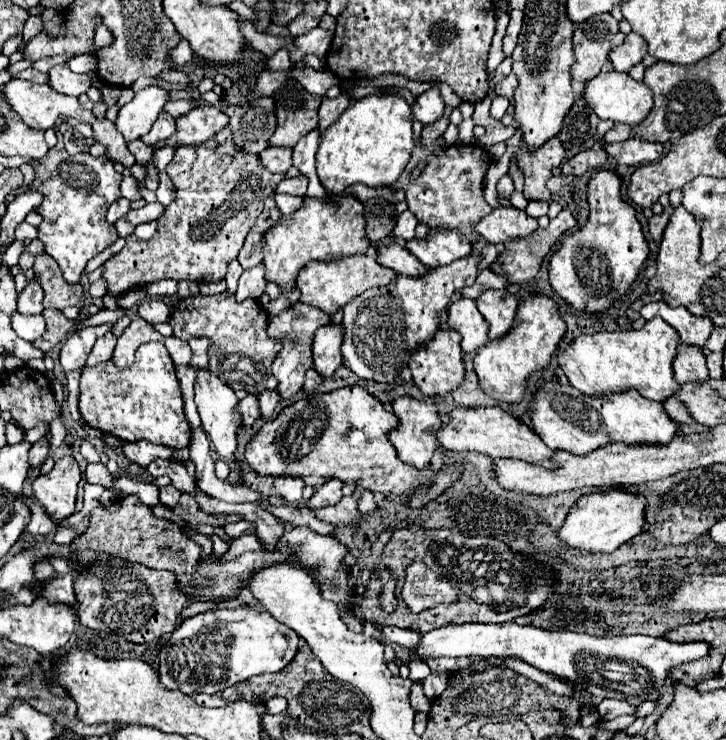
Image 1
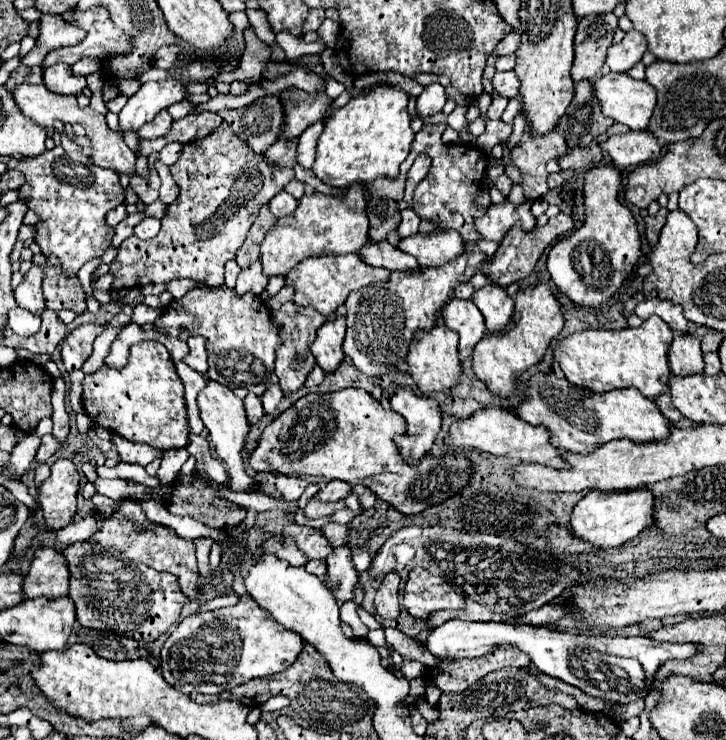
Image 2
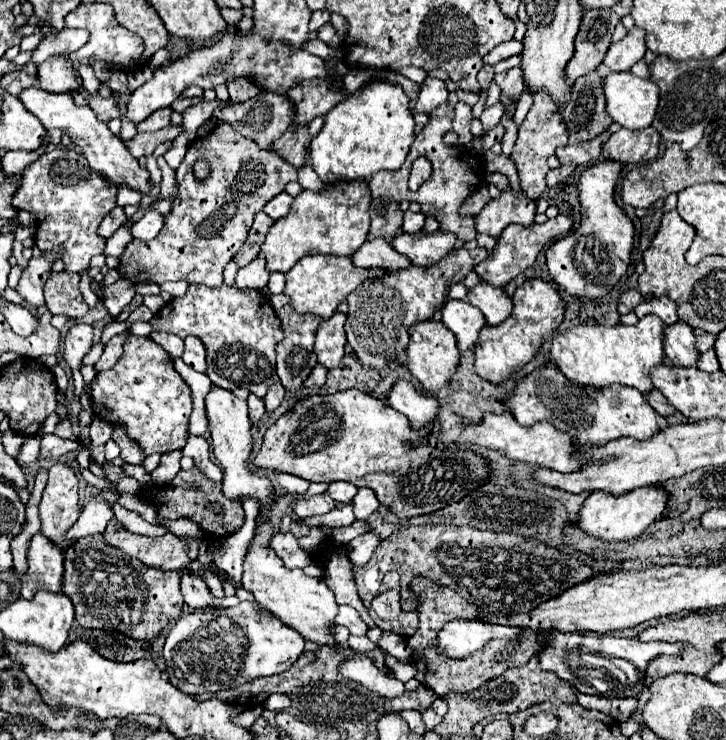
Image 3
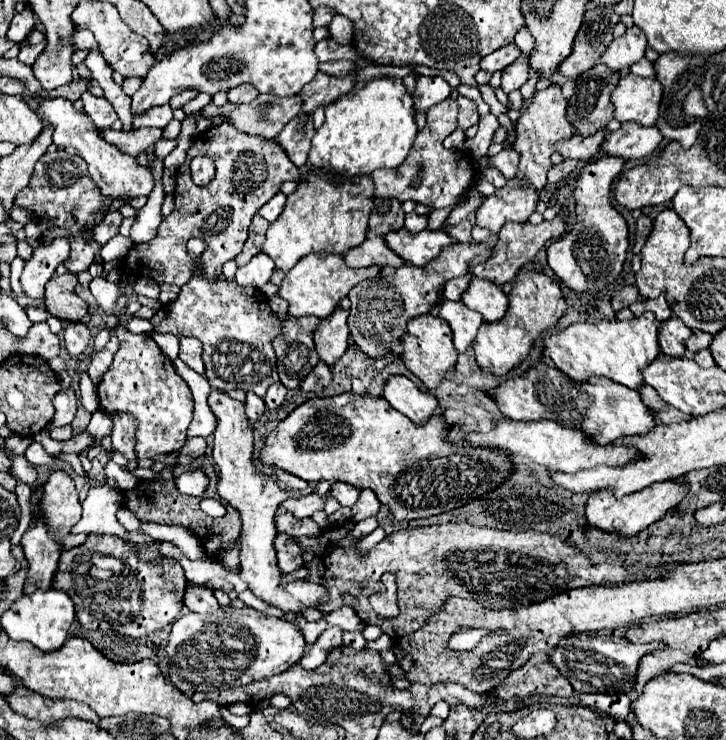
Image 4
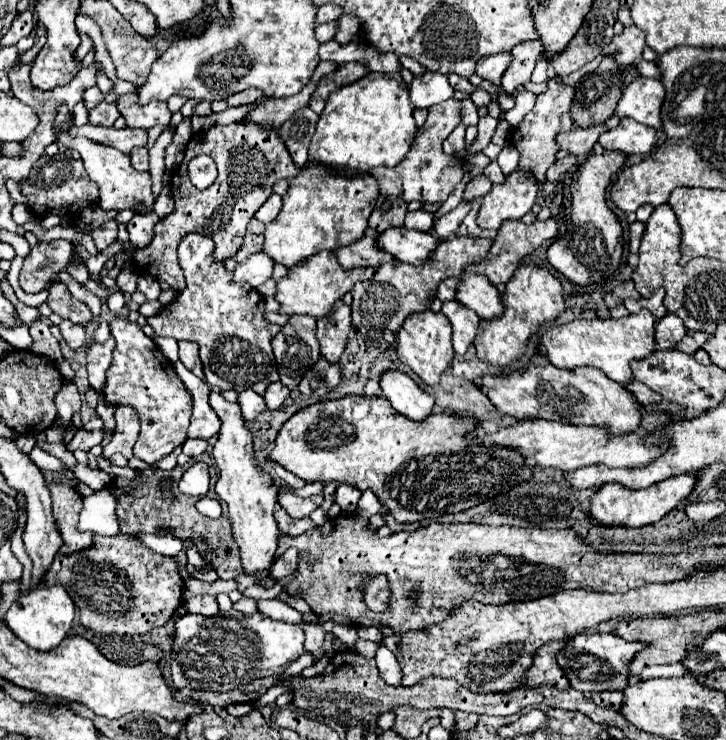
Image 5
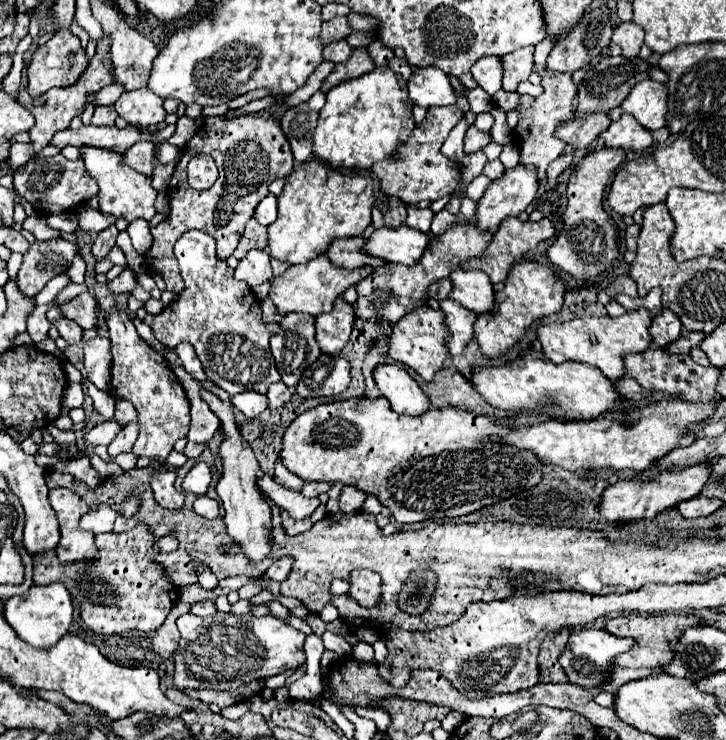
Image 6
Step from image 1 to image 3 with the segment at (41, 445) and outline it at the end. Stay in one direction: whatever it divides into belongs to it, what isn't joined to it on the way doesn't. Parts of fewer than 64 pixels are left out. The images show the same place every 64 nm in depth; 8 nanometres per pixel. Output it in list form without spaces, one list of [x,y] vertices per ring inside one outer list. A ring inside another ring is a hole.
[[[44,434],[42,436],[42,448],[40,448],[40,458],[60,458],[66,452],[72,452],[80,448],[80,442],[76,440],[62,440],[56,434]]]

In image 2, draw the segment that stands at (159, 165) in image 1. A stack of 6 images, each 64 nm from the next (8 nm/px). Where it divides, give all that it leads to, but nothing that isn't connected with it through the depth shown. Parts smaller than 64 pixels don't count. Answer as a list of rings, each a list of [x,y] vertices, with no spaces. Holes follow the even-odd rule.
[[[168,144],[166,148],[162,148],[162,150],[160,150],[160,154],[158,154],[158,160],[160,160],[162,164],[170,166],[174,160],[178,160],[180,148],[182,148],[182,144]]]

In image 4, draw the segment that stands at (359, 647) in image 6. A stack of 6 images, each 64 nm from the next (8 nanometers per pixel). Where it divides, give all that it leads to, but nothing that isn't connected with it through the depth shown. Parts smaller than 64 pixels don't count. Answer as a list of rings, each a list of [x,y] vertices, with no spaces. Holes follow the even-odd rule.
[[[382,634],[378,640],[374,640],[374,642],[368,642],[368,648],[374,648],[374,650],[378,650],[378,652],[384,652],[384,650],[394,650],[394,638],[392,636],[388,636],[388,634]]]

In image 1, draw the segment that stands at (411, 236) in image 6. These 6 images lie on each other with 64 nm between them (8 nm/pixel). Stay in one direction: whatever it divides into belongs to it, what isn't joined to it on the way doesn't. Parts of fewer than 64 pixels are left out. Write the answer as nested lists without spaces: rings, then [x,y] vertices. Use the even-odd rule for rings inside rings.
[[[432,230],[422,240],[406,242],[406,248],[430,270],[470,256],[472,252],[468,238],[456,230]]]

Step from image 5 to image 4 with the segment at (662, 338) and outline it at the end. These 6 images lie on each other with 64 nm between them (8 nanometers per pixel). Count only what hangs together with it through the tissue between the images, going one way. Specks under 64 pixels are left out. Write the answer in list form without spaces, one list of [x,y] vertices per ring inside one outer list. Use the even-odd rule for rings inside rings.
[[[672,318],[660,324],[660,350],[670,358],[684,358],[686,356],[686,340],[692,336],[692,330],[680,322],[680,318]]]

